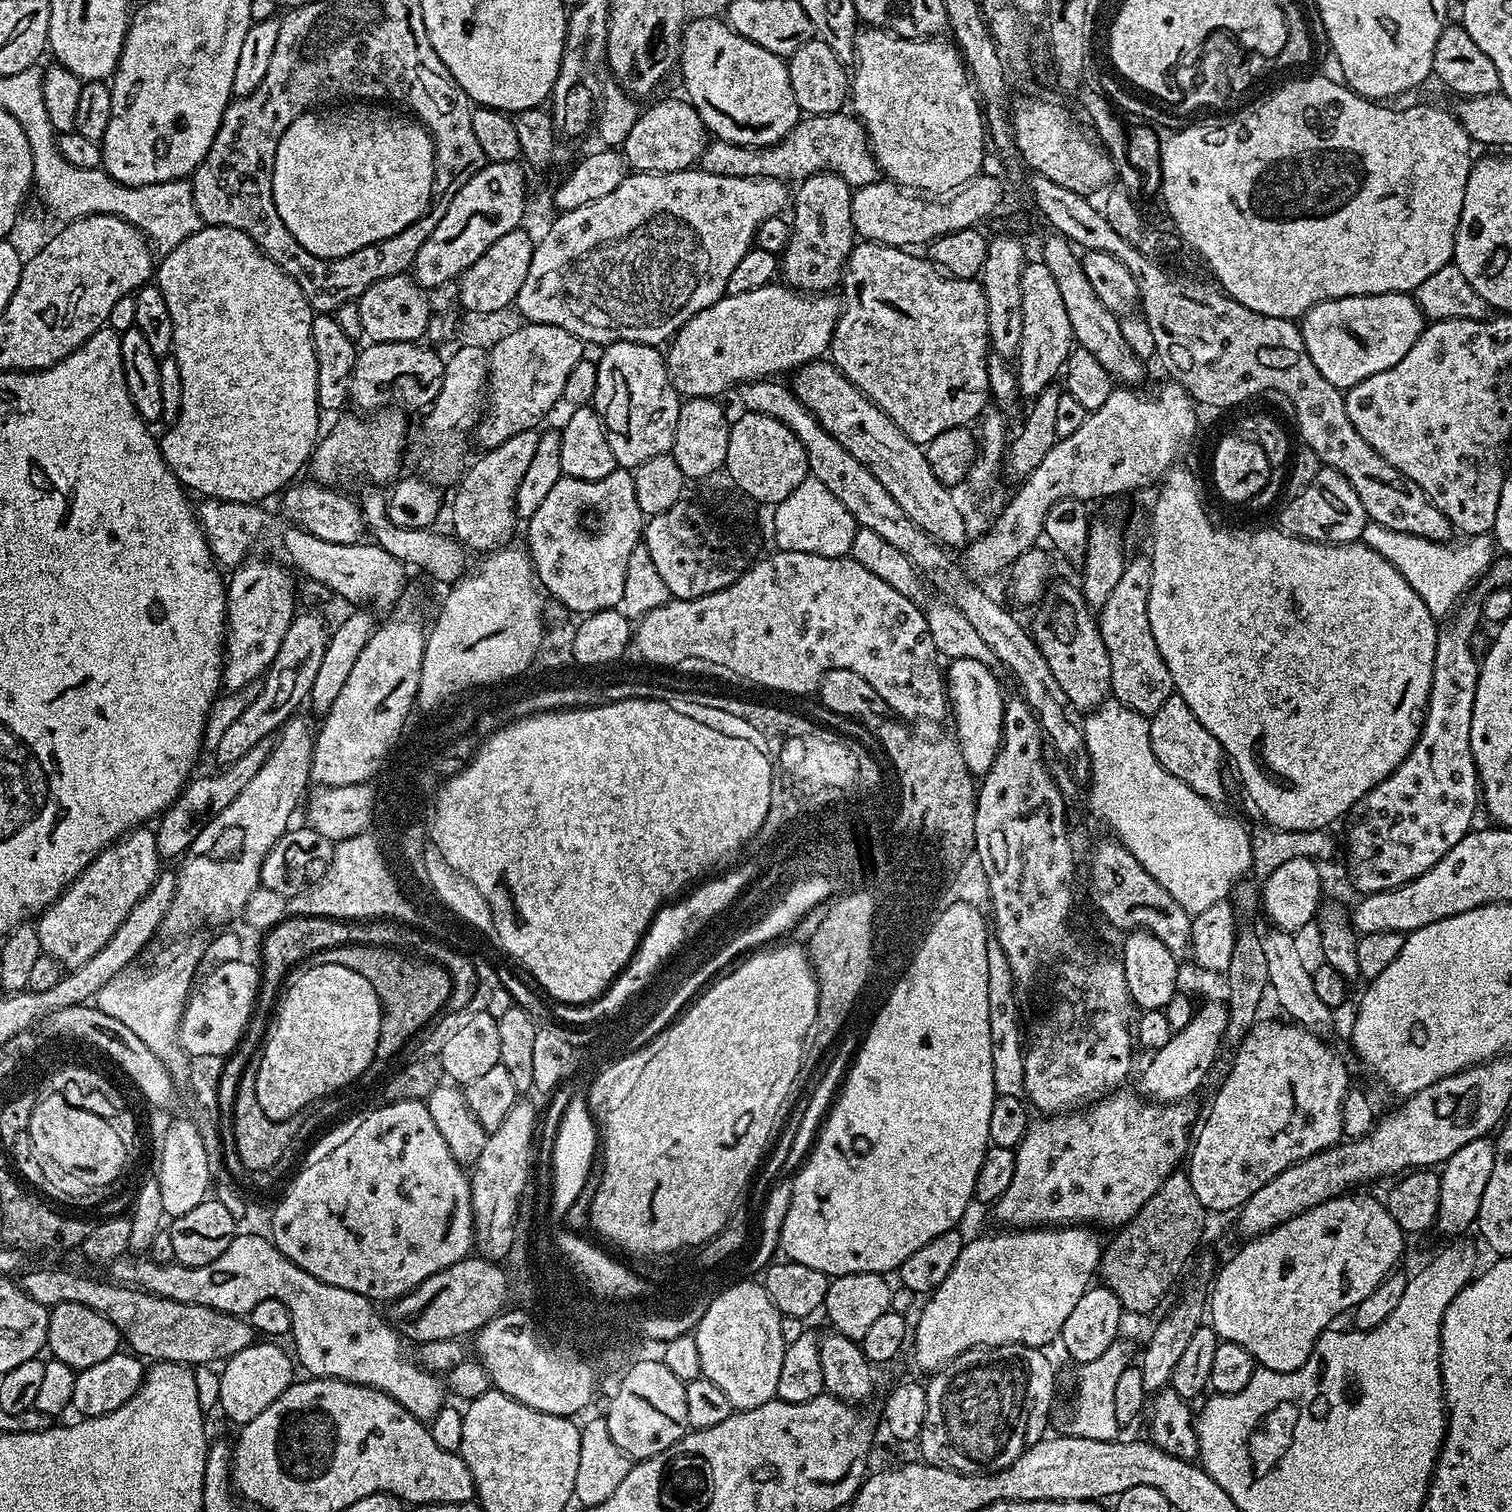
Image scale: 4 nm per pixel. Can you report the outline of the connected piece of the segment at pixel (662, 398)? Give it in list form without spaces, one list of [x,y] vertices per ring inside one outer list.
[[[613,340],[596,360],[598,386],[594,407],[606,430],[617,465],[634,470],[650,458],[671,453],[682,397],[672,384],[666,356],[659,347]]]

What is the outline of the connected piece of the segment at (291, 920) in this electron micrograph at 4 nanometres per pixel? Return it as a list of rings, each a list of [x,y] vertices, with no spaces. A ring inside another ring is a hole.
[[[289,915],[280,924],[274,925],[265,931],[262,936],[258,963],[261,979],[260,991],[256,993],[256,1004],[252,1008],[251,1018],[248,1019],[248,1029],[244,1031],[244,1036],[248,1039],[248,1048],[259,1049],[261,1047],[268,1030],[270,1017],[274,1011],[274,1005],[278,1000],[278,993],[285,981],[289,979],[288,971],[299,960],[304,960],[307,956],[319,957],[322,950],[340,948],[343,944],[373,944],[379,948],[388,948],[388,942],[392,942],[392,940],[396,940],[396,942],[398,940],[408,940],[414,946],[419,943],[420,936],[409,925],[397,924],[394,920],[349,922],[346,920],[331,920],[325,916]]]

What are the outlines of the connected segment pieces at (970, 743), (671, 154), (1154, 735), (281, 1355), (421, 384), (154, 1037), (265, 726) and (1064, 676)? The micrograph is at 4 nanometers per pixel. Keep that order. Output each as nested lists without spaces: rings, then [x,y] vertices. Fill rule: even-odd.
[[[973,656],[952,660],[949,665],[946,668],[946,695],[951,719],[956,719],[954,736],[970,772],[983,774],[990,770],[1000,749],[1006,693],[1000,689],[995,674],[991,672],[993,669]]]
[[[687,99],[660,100],[636,117],[630,134],[626,134],[622,145],[622,155],[628,162],[629,169],[638,172],[687,172],[699,161],[704,153],[706,129],[698,110]]]
[[[1173,694],[1158,706],[1158,710],[1148,720],[1148,733],[1150,734],[1150,746],[1154,750],[1154,758],[1167,772],[1174,774],[1194,794],[1213,802],[1220,802],[1224,796],[1224,764],[1226,765],[1226,753],[1221,748],[1218,738],[1194,718],[1194,710],[1186,706],[1184,699]]]
[[[255,1342],[244,1350],[223,1361],[220,1372],[220,1385],[217,1386],[216,1392],[220,1395],[220,1408],[224,1411],[224,1416],[228,1420],[233,1420],[236,1426],[249,1424],[254,1418],[258,1418],[258,1414],[262,1414],[262,1410],[266,1410],[266,1406],[270,1406],[270,1402],[274,1402],[283,1392],[289,1388],[294,1382],[292,1376],[292,1364],[294,1368],[294,1360],[291,1355],[288,1356],[279,1348],[276,1342]]]
[[[411,340],[410,342],[368,342],[357,351],[354,362],[354,374],[350,374],[350,400],[357,404],[365,413],[371,414],[377,410],[387,409],[397,400],[405,409],[422,408],[427,409],[438,398],[442,390],[445,363],[439,356],[435,347],[427,348],[427,343]]]
[[[202,934],[177,937],[174,944],[175,954],[164,965],[148,973],[121,973],[108,982],[96,997],[96,1006],[133,1032],[147,1046],[150,1054],[160,1061],[176,1084],[189,1083],[191,1057],[180,1045],[180,1018],[193,989],[196,980],[194,976],[200,970],[208,946],[209,939],[200,935]]]
[[[304,610],[293,619],[286,630],[286,638],[282,638],[282,646],[278,646],[278,654],[274,654],[274,662],[262,677],[262,694],[227,727],[226,734],[219,740],[214,751],[217,765],[238,762],[238,758],[247,754],[262,738],[279,733],[299,709],[296,707],[308,700],[310,690],[314,686],[314,674],[318,674],[318,666],[322,666],[324,646],[330,635],[329,625],[324,625],[320,614],[316,610]]]
[[[1075,583],[1054,584],[1046,592],[1048,605],[1037,614],[1036,621],[1030,624],[1030,631],[1042,650],[1042,658],[1046,658],[1046,666],[1050,666],[1066,698],[1070,698],[1081,714],[1087,714],[1109,699],[1112,690],[1110,658],[1102,642],[1097,617],[1085,602],[1083,592]]]

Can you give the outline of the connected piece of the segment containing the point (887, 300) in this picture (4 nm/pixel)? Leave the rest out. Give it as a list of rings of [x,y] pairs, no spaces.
[[[871,242],[853,247],[844,267],[843,308],[832,335],[830,360],[915,444],[927,446],[943,431],[971,425],[971,420],[975,421],[989,407],[988,306],[979,279],[960,280],[945,274],[923,255],[912,255],[916,254]]]

